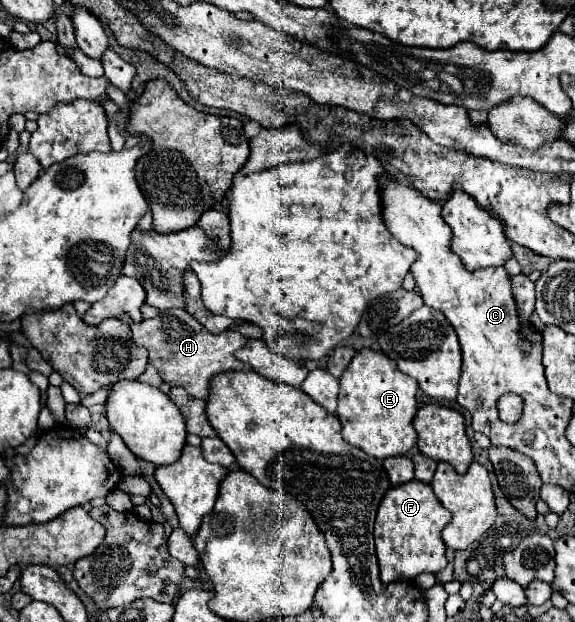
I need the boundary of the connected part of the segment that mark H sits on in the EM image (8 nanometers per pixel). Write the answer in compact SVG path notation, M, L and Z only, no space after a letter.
M167 309L157 317L147 319L143 323L133 323L129 315L121 315L133 331L133 341L149 351L149 363L159 371L165 383L181 385L195 399L207 399L211 391L211 379L219 373L227 371L249 371L247 363L241 363L235 357L235 351L241 349L249 339L239 331L225 331L219 335L207 333L207 329L185 309Z

